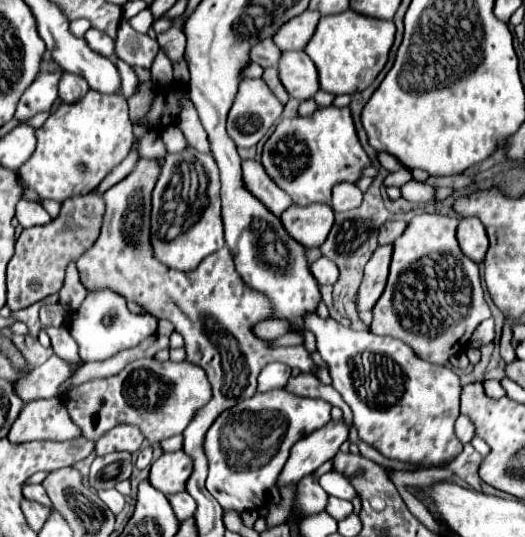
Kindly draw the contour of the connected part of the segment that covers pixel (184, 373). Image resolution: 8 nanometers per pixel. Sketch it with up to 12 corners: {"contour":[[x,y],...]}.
{"contour":[[137,359],[59,399],[83,437],[179,435],[211,399],[193,363]]}

